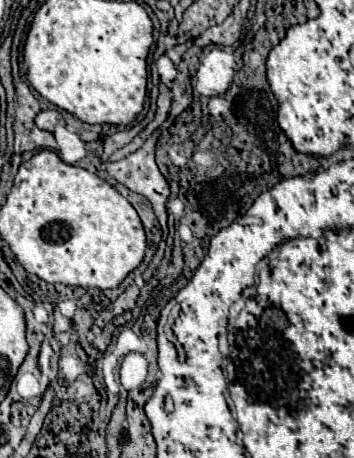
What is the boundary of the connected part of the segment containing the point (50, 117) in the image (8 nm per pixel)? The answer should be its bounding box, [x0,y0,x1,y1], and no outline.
[35,110,61,132]

